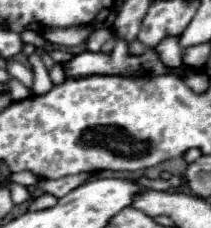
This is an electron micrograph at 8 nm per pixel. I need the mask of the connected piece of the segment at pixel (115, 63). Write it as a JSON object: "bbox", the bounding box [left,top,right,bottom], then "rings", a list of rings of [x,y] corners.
{"bbox":[62,40,170,78],"rings":[[[116,40],[116,48],[110,54],[104,52],[84,52],[74,56],[70,64],[62,64],[68,78],[82,78],[90,74],[122,74],[132,76],[138,66],[146,66],[150,74],[170,72],[158,62],[158,54],[154,50],[146,50],[142,56],[130,56],[128,44],[124,40]]]}

